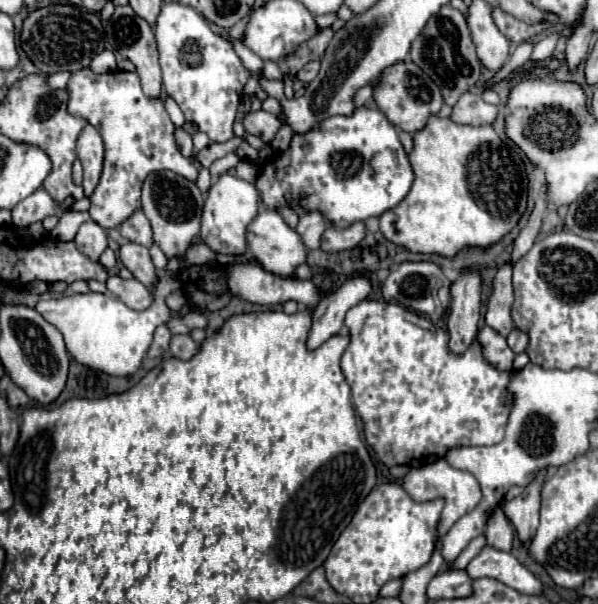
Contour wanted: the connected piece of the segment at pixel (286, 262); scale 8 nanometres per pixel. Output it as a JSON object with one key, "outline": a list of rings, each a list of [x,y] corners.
{"outline":[[[261,211],[255,221],[247,227],[247,245],[255,261],[267,269],[269,273],[275,273],[279,277],[293,277],[295,269],[303,263],[307,263],[307,247],[301,239],[301,235],[291,229],[283,217],[277,211]]]}

